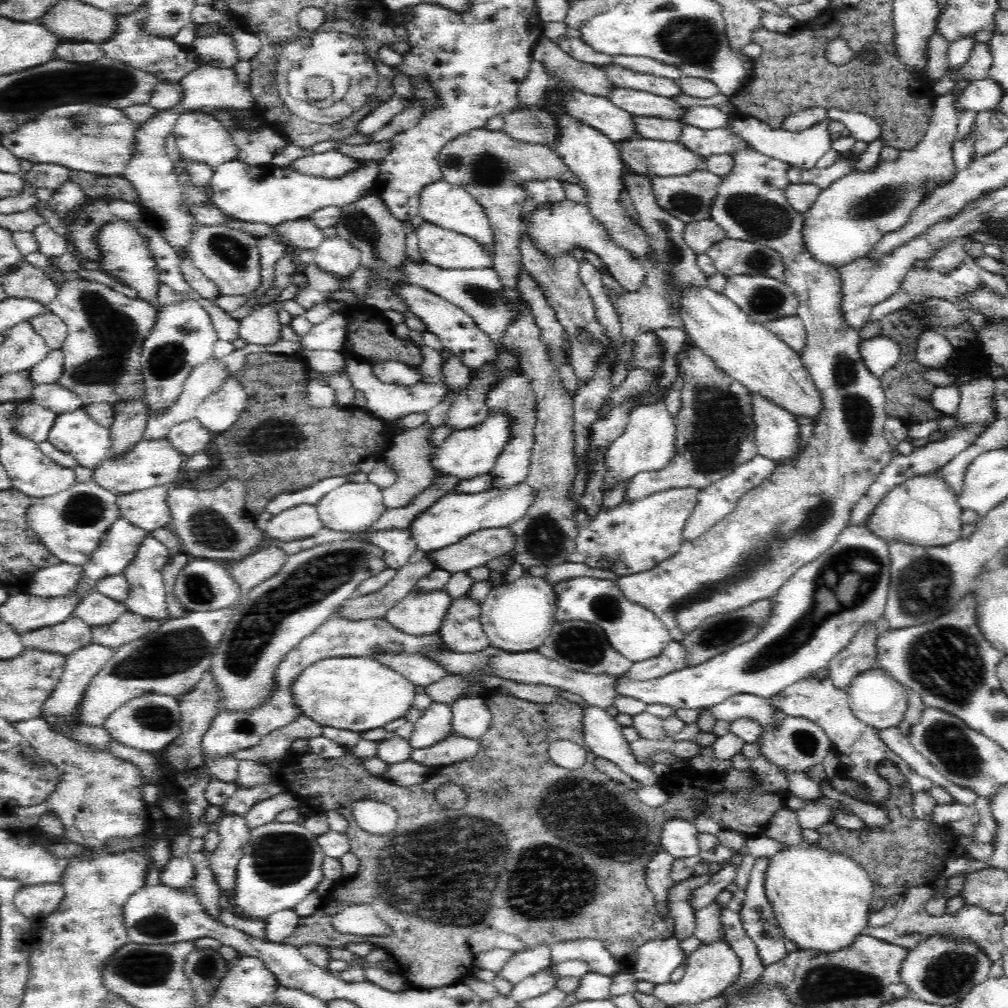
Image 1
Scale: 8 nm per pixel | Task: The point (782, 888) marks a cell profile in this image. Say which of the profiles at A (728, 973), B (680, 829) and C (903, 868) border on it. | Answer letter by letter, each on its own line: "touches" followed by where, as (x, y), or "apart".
A: apart
B: apart
C: touches (858, 864)

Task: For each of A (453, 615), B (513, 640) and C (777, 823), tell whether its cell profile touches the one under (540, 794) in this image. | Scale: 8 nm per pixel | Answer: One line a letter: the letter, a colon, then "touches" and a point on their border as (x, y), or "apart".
A: apart
B: apart
C: touches (772, 819)

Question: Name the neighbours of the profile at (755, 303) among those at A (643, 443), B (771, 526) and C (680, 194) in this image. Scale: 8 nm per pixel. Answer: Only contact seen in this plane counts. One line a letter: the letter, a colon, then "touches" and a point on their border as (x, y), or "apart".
A: apart
B: touches (796, 296)
C: apart

